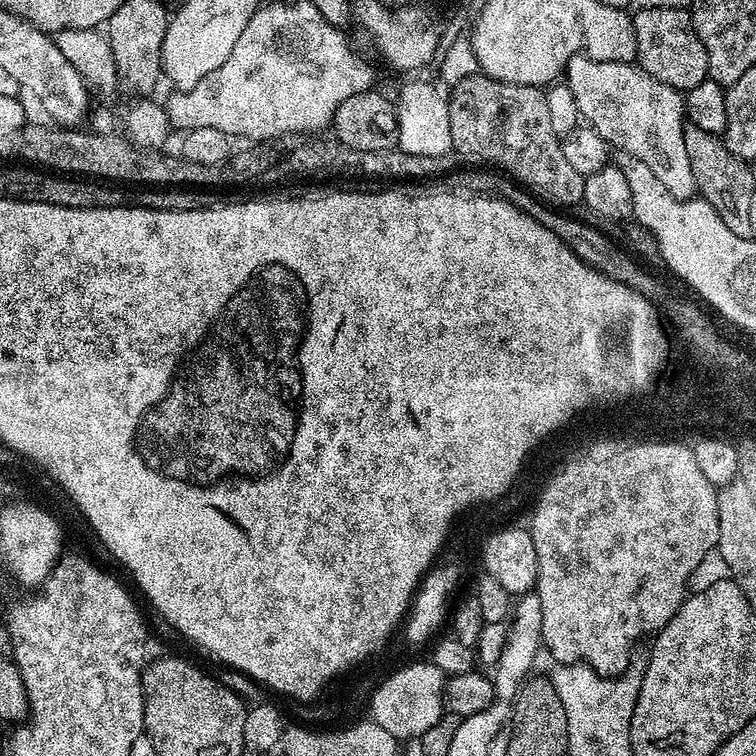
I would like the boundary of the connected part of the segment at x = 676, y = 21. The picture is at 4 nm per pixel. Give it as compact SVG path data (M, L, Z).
M640 8L637 13L632 16L636 35L636 60L646 74L658 78L658 82L666 82L666 86L679 88L684 94L709 79L706 46L702 46L702 38L698 38L694 30L692 13L688 8Z

